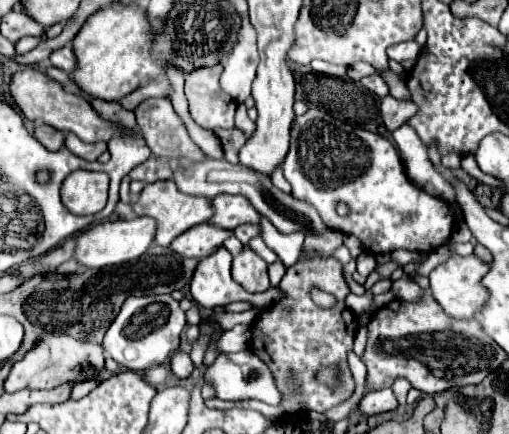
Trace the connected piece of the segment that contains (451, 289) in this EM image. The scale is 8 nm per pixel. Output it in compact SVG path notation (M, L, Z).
M474 253L466 255L466 257L454 255L430 273L430 291L432 291L434 299L442 305L446 315L450 315L454 319L472 319L482 309L482 305L486 305L486 301L490 299L490 291L482 285L482 277L488 271L490 271L490 263L476 257Z

